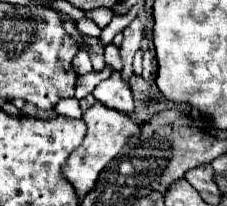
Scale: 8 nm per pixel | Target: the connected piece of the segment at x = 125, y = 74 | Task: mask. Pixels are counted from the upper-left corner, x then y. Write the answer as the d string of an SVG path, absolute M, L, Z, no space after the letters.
M134 18L130 22L130 26L124 28L124 42L120 46L120 54L122 54L122 62L124 62L124 68L122 68L122 78L128 80L132 76L132 60L134 60L134 52L140 48L140 40L144 38L144 26L138 18Z

